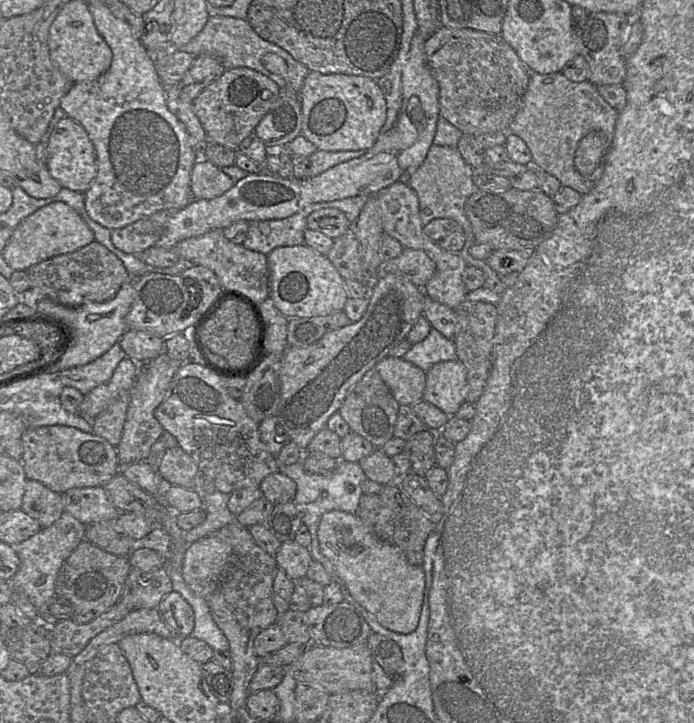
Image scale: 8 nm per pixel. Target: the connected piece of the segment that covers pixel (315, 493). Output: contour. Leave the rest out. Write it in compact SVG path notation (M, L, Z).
M342 460L330 474L313 474L305 470L302 461L298 461L290 465L279 464L278 471L296 483L296 495L292 502L300 514L302 524L307 526L310 532L311 543L309 549L312 559L319 562L330 575L340 578L334 565L321 552L318 540L318 528L322 516L328 511L356 512L360 497L363 495L362 484L367 479L360 464L358 462Z

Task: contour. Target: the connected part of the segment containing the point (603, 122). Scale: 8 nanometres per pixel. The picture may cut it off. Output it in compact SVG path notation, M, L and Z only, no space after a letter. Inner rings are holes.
M530 71L527 91L520 109L509 125L508 133L525 142L532 155L533 169L547 172L557 178L562 186L585 195L602 177L614 138L617 117L618 111L601 97L597 85L589 81L570 81L561 72L539 74ZM591 131L600 131L603 134L605 156L602 156L592 174L583 176L574 166L574 155L580 140Z

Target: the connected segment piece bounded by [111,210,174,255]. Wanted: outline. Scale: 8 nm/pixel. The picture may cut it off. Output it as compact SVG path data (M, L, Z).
M160 210L123 228L112 230L113 245L125 253L141 254L156 245L173 212Z

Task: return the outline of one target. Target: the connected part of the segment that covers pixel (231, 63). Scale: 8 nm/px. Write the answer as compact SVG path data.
M209 17L203 29L180 49L194 57L198 55L211 55L221 64L223 70L246 67L263 74L273 80L283 90L286 87L286 81L283 77L268 71L261 63L261 58L266 53L274 53L282 57L287 64L288 77L291 81L292 89L299 93L305 77L310 70L302 63L295 60L287 51L278 45L262 39L251 27L247 20L232 17Z

